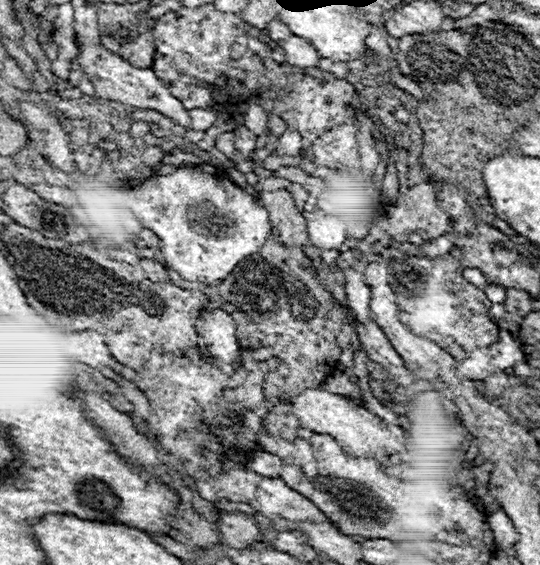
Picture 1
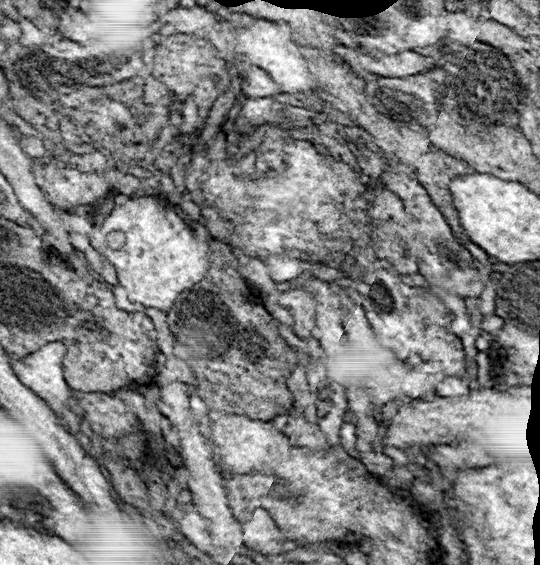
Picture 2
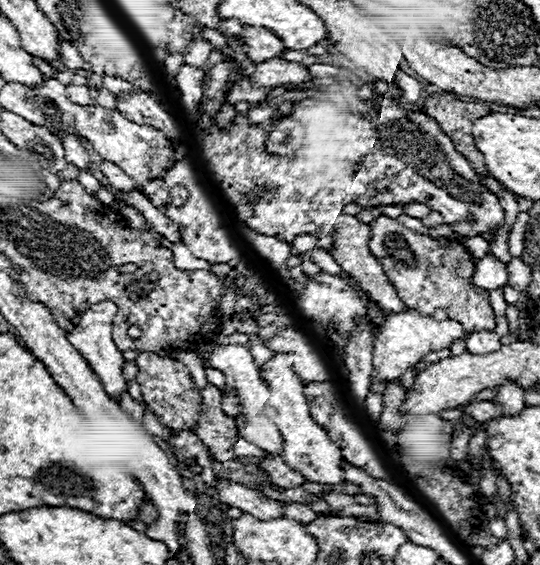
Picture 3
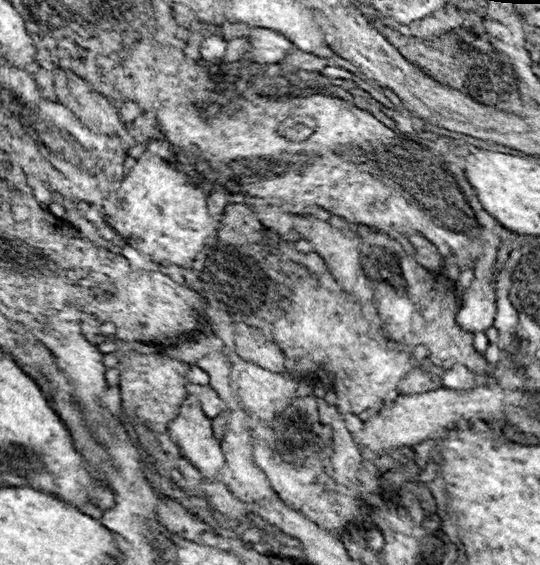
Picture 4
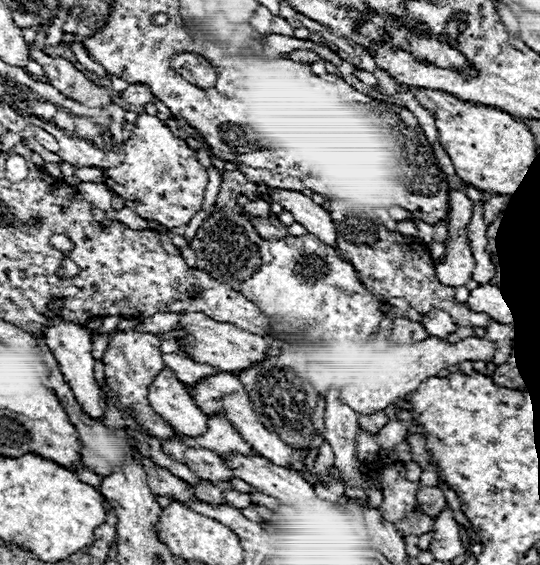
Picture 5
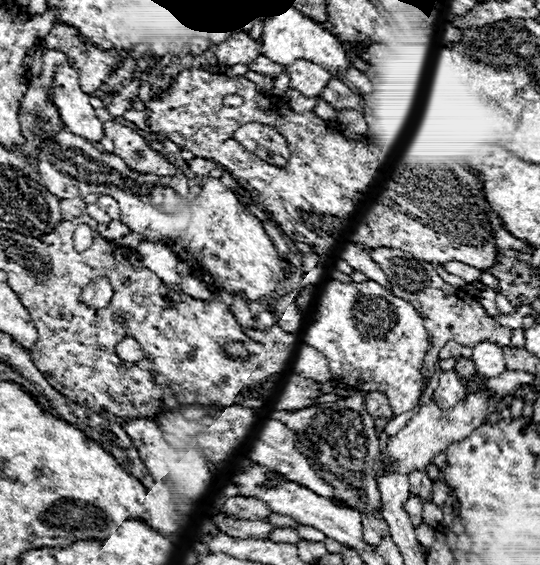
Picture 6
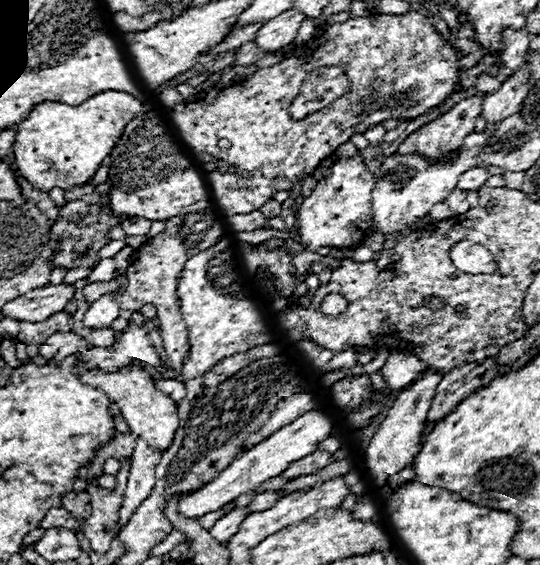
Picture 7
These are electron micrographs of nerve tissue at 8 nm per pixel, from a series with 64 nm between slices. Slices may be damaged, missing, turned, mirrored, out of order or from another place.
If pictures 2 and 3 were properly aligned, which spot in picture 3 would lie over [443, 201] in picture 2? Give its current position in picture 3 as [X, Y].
[466, 146]

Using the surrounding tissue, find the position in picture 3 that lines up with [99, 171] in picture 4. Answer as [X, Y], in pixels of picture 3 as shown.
[150, 160]

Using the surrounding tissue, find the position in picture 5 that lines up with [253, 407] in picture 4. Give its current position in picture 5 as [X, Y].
[232, 370]

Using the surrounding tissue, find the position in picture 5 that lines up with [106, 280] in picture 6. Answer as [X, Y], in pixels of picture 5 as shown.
[43, 208]

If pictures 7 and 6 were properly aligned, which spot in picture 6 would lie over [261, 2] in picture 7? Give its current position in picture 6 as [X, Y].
[321, 42]

